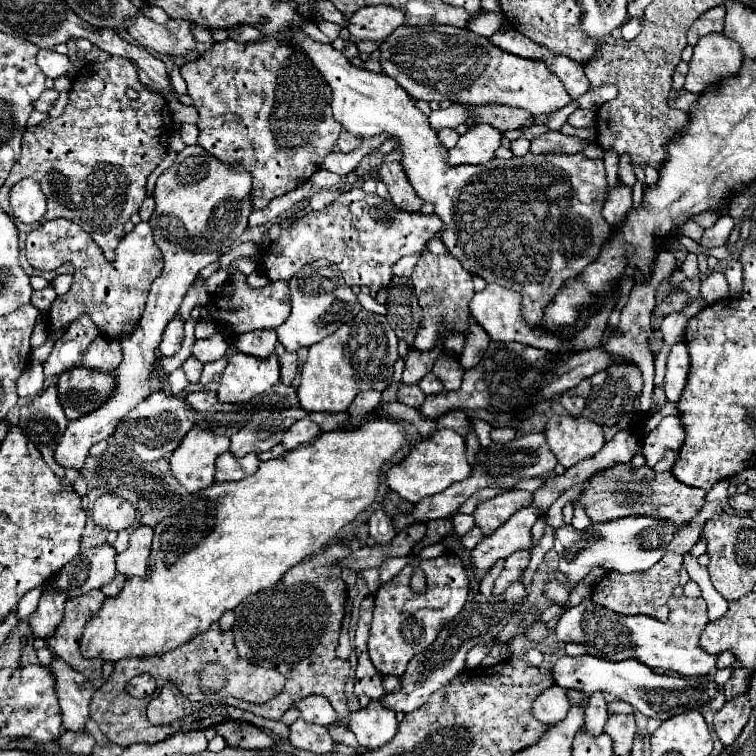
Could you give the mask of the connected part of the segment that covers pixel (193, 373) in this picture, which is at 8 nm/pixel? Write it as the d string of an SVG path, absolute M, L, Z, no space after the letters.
M189 357L189 359L185 361L185 365L183 365L183 371L187 373L187 379L189 379L191 383L197 383L199 377L201 377L201 371L203 371L203 363L197 363L197 359Z

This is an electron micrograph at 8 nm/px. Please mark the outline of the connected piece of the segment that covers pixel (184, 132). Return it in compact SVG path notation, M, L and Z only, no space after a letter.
M182 124L181 137L183 137L185 145L195 145L197 143L197 135L199 135L199 129L195 127L195 124Z

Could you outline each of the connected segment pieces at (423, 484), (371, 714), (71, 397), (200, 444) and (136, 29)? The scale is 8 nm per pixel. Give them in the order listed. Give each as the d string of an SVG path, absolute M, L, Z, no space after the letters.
M437 429L433 431L433 435L429 435L429 439L415 441L409 455L387 471L387 483L403 499L417 503L423 497L429 497L447 489L455 481L467 479L469 473L471 469L465 459L465 439L451 429Z
M373 699L367 707L351 713L347 725L355 733L361 747L377 749L395 737L399 723L393 709L385 707L381 699Z
M75 367L59 375L59 401L65 413L81 413L95 411L113 395L117 369L111 373L101 369Z
M193 427L171 455L171 471L187 491L195 493L213 483L215 459L225 451L229 451L229 437Z
M143 13L133 21L125 21L129 35L143 47L153 49L159 55L181 55L185 57L195 49L195 37L191 35L187 21L169 19L165 25L157 25Z

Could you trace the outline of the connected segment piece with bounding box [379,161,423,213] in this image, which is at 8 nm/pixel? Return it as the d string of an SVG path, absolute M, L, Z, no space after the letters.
M399 161L383 163L379 167L379 177L387 185L387 189L391 193L391 201L397 207L401 207L403 211L413 211L413 213L421 209L423 201L417 199L417 193L413 191L409 179L405 177L405 171L403 171Z

